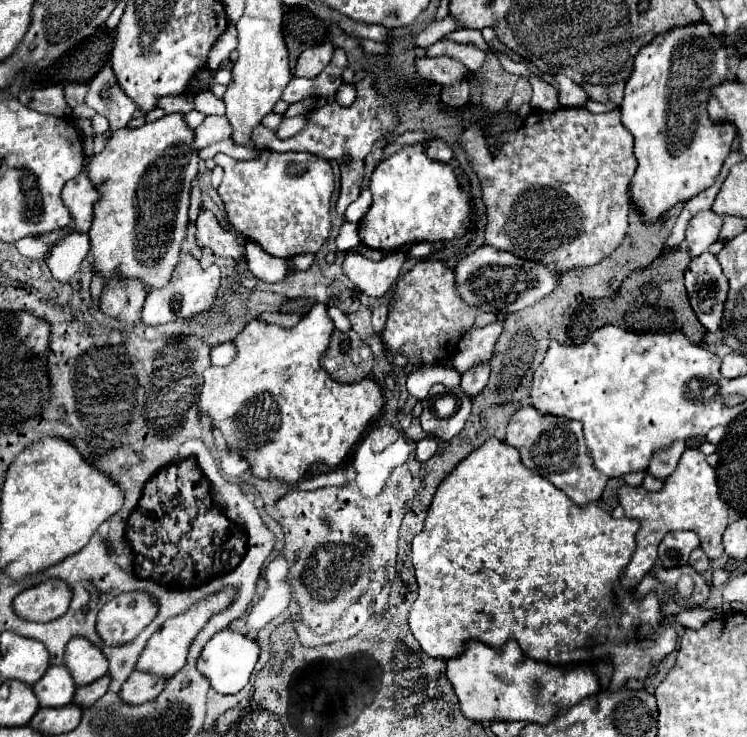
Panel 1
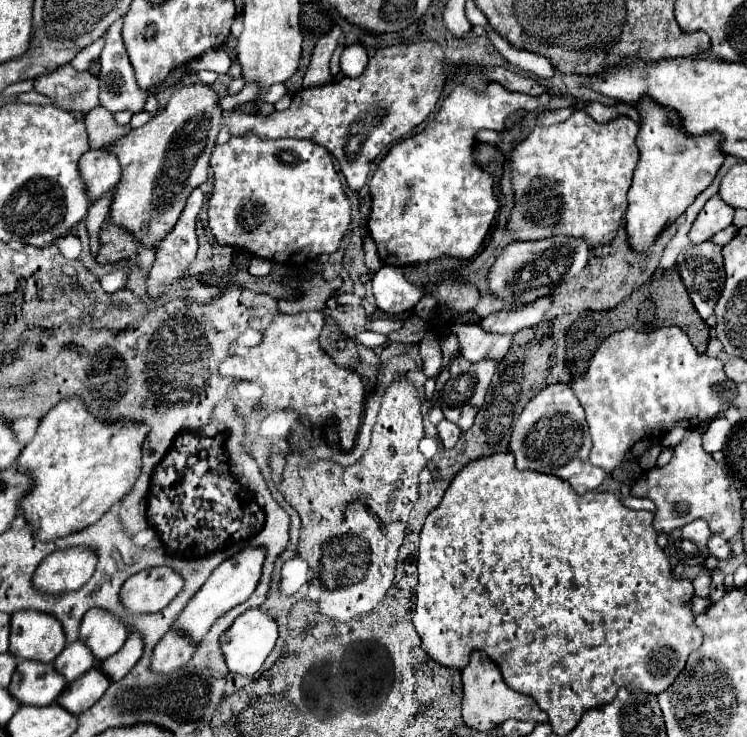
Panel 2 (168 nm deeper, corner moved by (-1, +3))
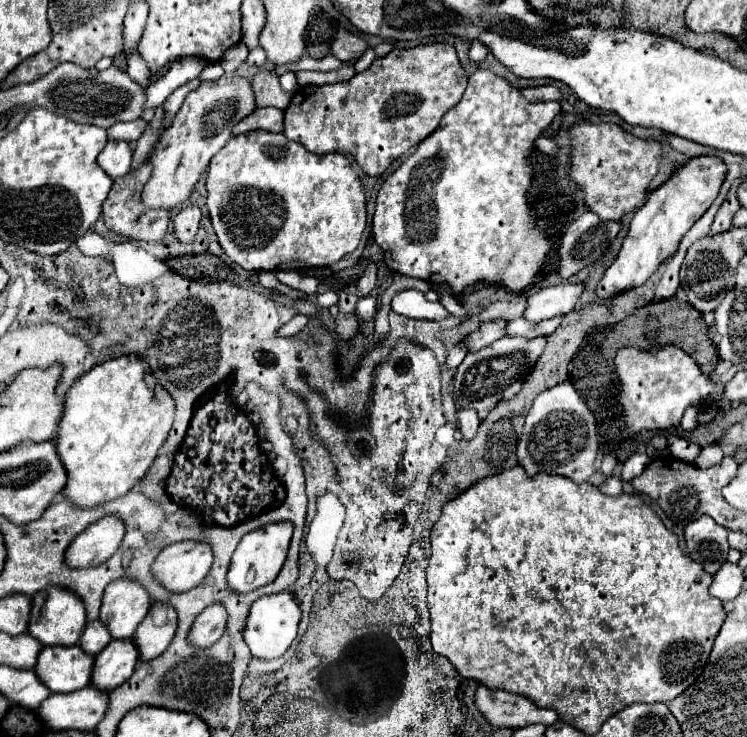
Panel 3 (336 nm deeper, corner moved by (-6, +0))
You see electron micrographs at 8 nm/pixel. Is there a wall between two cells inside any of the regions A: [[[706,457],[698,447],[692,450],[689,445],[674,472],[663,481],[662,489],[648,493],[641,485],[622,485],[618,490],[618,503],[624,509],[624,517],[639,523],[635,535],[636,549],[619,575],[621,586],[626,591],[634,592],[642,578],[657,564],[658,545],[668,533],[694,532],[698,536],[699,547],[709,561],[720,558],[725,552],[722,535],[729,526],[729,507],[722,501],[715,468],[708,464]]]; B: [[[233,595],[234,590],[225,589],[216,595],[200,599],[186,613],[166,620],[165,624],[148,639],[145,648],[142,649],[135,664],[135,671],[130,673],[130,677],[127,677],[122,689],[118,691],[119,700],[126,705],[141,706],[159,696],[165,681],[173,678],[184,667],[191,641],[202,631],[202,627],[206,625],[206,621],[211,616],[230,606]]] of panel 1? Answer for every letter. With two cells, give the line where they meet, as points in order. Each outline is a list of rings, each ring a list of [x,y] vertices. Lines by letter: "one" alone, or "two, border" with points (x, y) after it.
A: one
B: two, border (135, 671), (143, 671), (164, 681)

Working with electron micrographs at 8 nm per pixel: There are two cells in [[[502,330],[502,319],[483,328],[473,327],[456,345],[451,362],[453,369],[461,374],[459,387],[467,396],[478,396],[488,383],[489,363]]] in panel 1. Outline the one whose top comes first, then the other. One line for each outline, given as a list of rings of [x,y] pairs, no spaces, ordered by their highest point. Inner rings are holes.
[[[502,319],[483,328],[473,327],[456,345],[451,359],[454,370],[464,374],[478,365],[489,365],[496,341],[503,330]]]
[[[489,365],[475,366],[472,370],[468,370],[468,372],[464,372],[464,374],[461,375],[459,387],[461,387],[462,391],[465,391],[467,396],[472,398],[478,396],[488,383],[489,372]]]

